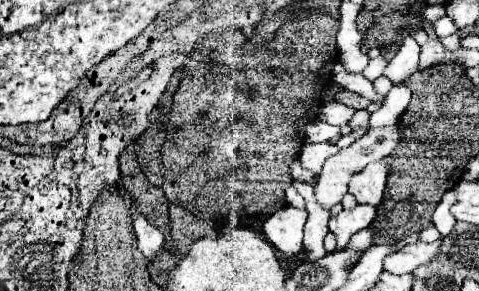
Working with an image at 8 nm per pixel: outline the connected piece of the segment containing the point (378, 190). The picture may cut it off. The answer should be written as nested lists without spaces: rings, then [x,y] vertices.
[[[374,161],[374,163],[366,165],[362,171],[352,175],[352,179],[348,183],[348,193],[352,193],[358,203],[370,203],[370,205],[378,207],[382,203],[386,175],[388,175],[386,163]]]

